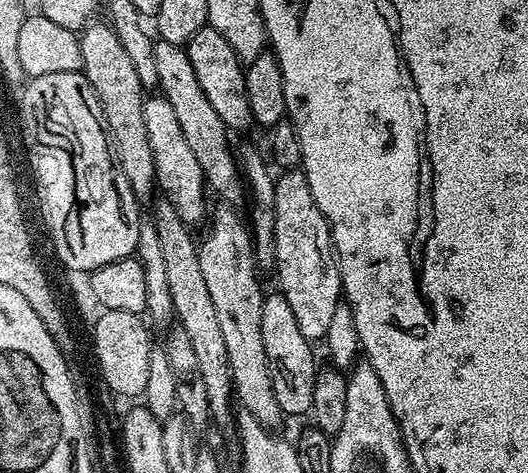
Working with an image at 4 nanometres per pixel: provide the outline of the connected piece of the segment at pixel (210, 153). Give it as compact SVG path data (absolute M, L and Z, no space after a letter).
M158 40L153 46L155 51L155 67L159 74L157 84L160 96L171 103L179 123L183 126L183 135L187 139L195 159L199 159L199 167L203 167L208 188L221 196L225 203L237 203L246 196L247 189L243 184L243 174L238 154L229 146L230 130L226 129L223 119L211 107L207 95L203 95L203 87L199 87L199 79L195 79L195 71L191 71L191 63L187 59L184 48L175 43Z

